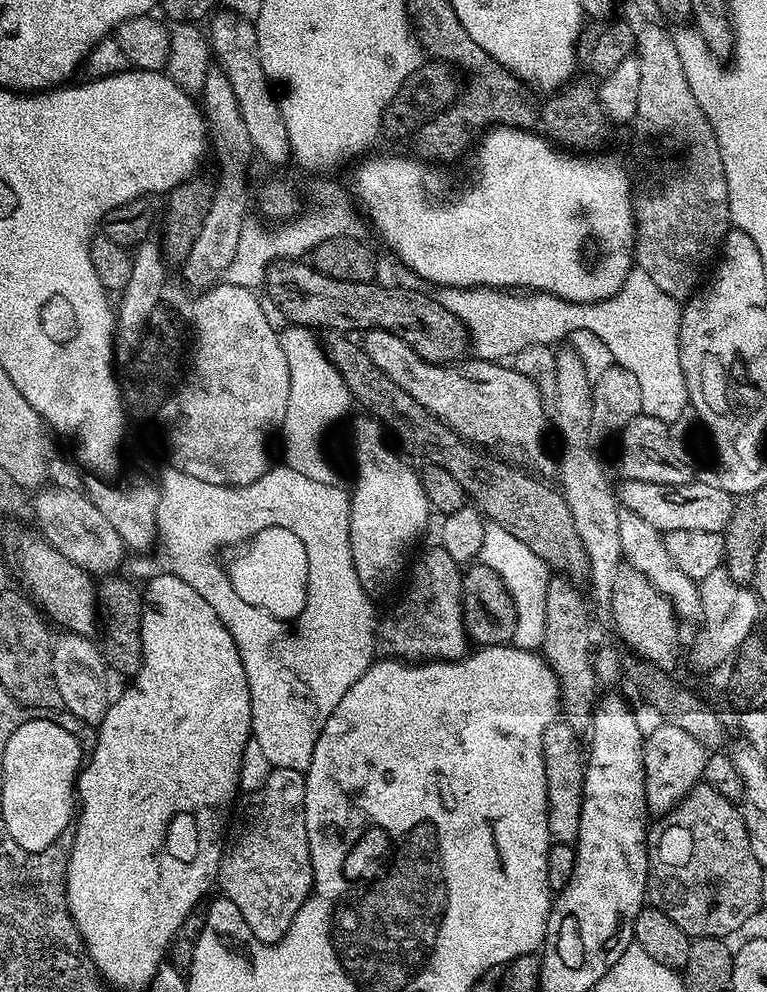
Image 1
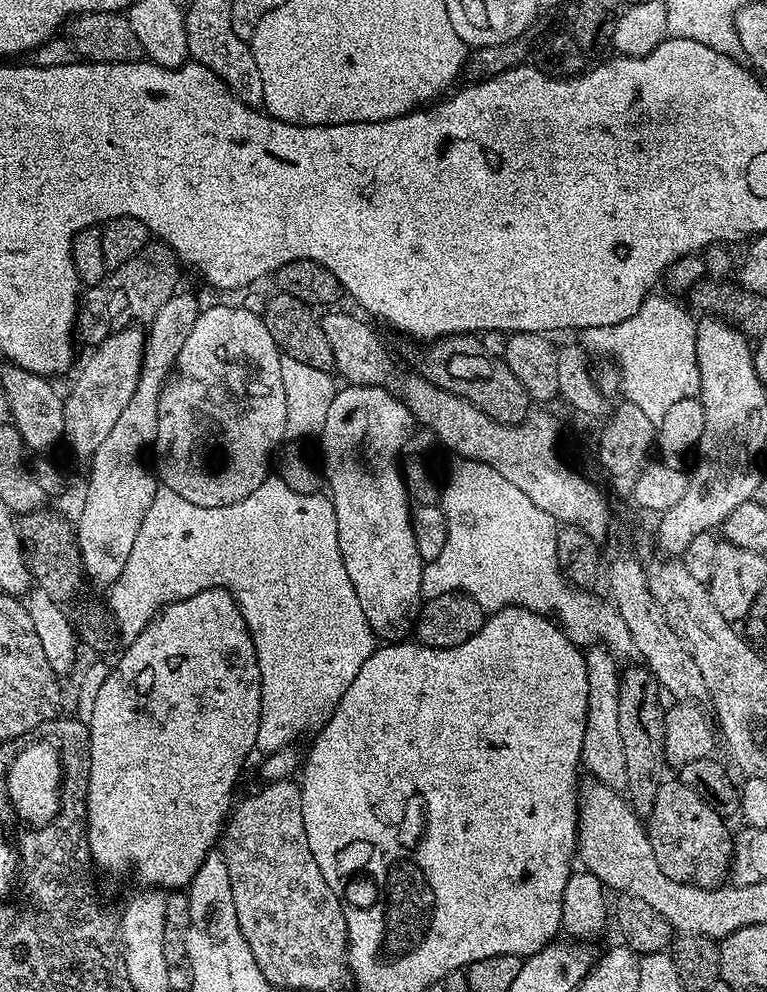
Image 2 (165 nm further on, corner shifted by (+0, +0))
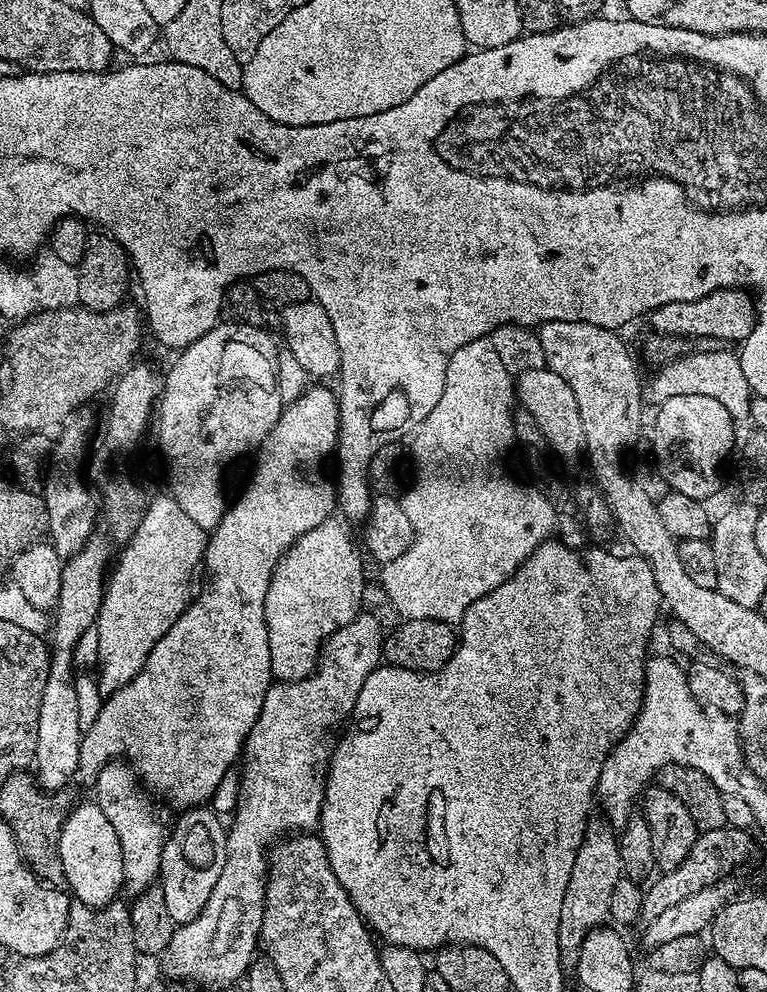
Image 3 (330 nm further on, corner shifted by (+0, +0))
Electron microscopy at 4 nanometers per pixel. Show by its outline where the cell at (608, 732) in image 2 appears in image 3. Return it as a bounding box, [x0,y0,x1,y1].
[558,823,621,973]

